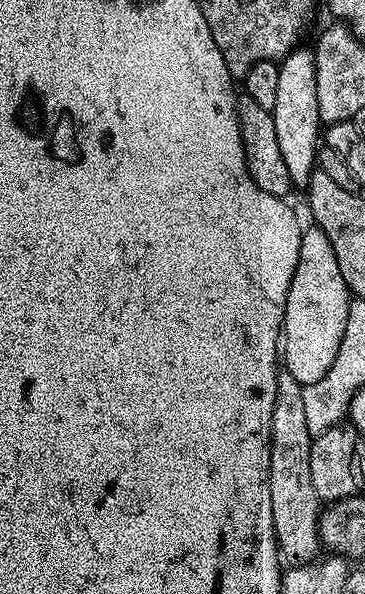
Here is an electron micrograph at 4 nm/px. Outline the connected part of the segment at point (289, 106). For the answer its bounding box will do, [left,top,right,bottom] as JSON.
[269,46,321,189]

